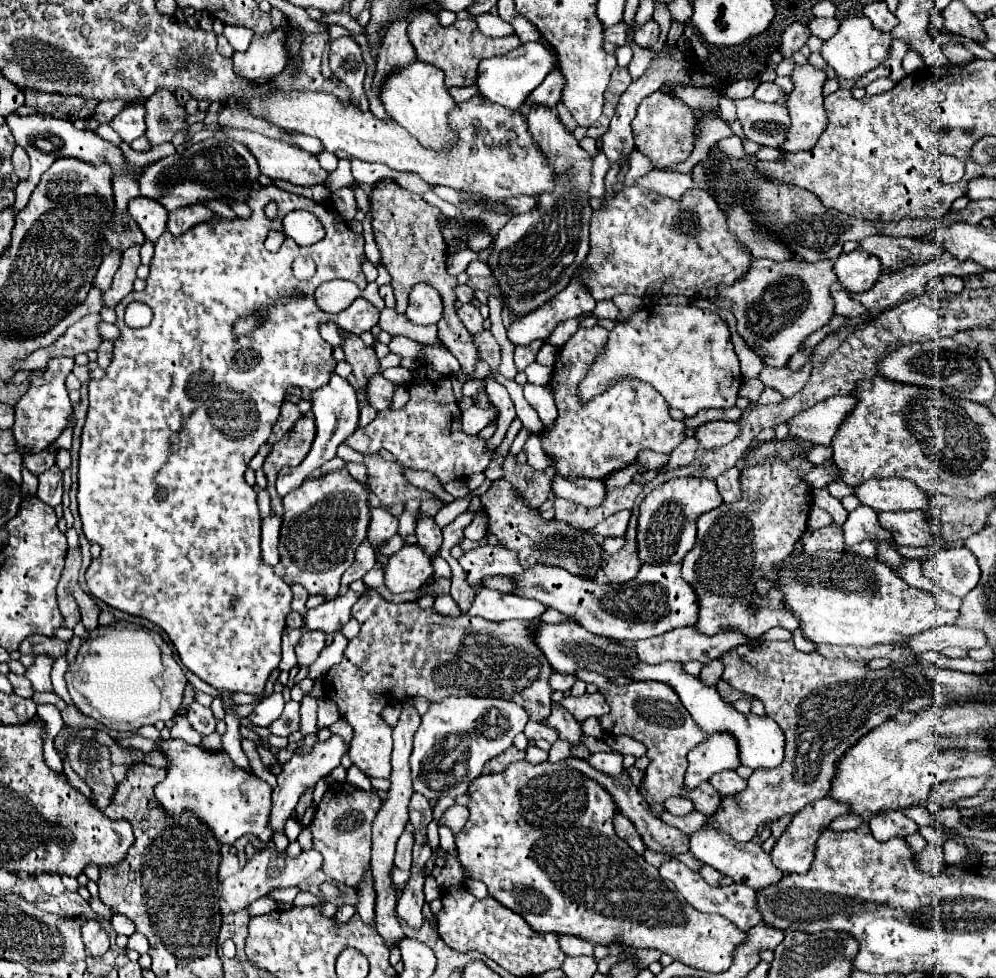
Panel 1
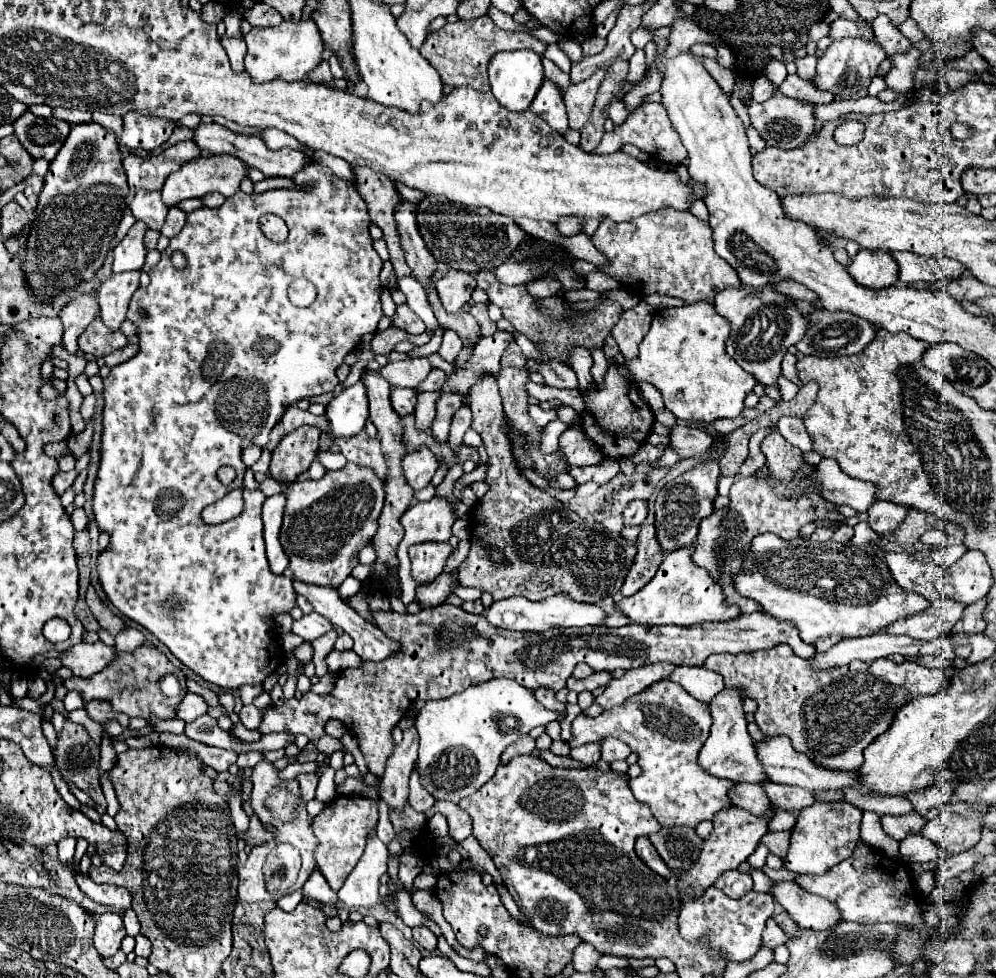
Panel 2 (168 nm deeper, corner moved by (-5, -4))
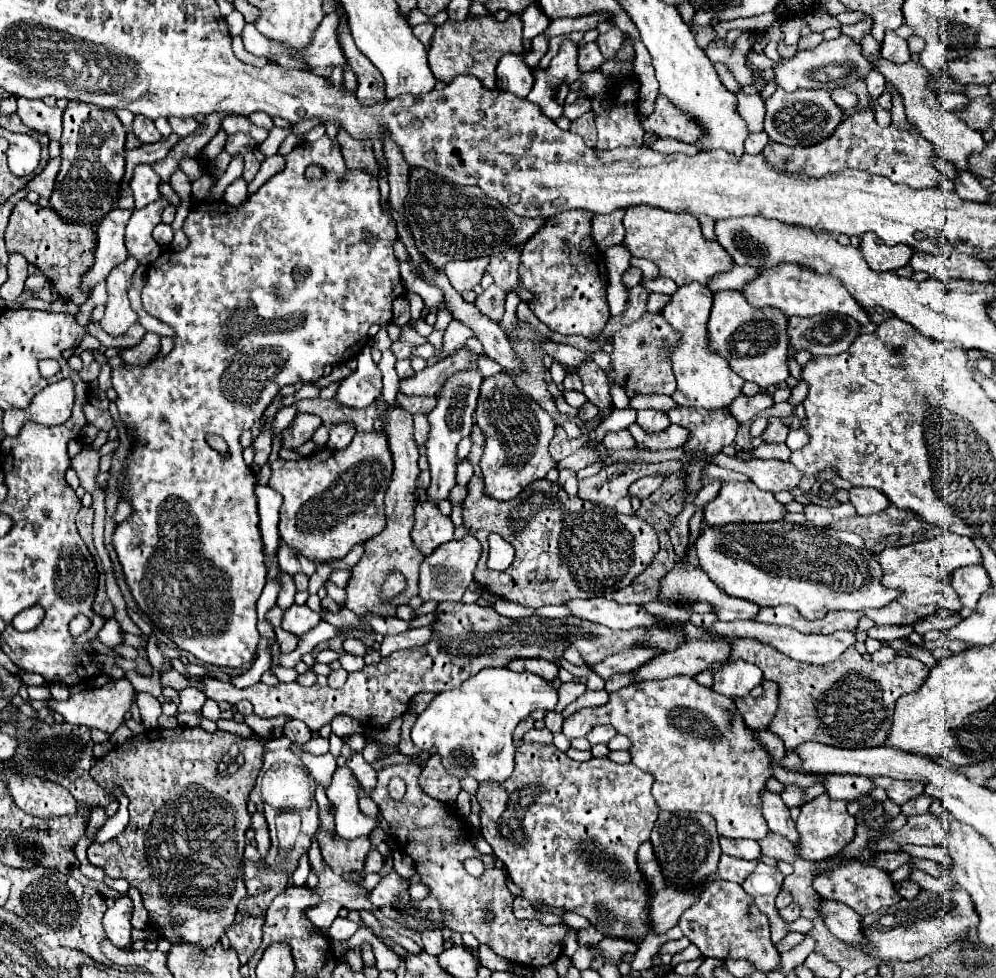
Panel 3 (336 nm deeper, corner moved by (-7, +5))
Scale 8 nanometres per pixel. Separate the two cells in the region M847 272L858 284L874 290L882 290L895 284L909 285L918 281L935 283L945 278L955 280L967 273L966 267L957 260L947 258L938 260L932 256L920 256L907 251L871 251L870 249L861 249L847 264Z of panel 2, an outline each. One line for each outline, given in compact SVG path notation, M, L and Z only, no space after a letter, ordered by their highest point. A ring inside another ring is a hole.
M861 249L847 264L847 272L854 281L874 290L898 284L898 271L889 251Z
M889 251L898 264L898 284L909 285L918 281L935 283L939 280L960 279L967 273L957 260L920 256L914 252Z

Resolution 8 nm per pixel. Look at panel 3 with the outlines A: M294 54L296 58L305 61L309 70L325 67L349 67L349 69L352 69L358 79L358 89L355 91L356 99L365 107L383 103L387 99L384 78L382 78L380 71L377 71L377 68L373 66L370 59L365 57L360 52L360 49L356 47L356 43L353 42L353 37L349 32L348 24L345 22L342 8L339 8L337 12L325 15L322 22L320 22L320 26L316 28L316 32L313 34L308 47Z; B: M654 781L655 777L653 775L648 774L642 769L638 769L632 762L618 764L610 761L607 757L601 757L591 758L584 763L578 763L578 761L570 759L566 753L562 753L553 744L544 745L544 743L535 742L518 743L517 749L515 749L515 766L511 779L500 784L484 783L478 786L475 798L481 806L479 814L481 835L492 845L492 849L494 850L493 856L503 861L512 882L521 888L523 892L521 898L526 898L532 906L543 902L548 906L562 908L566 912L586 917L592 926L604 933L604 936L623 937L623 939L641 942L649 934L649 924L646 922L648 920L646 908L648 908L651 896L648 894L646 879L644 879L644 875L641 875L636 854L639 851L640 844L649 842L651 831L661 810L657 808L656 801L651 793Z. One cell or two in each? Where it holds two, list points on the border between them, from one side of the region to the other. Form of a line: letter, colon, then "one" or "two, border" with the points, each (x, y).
A: two, border (337, 11), (340, 16), (337, 28), (338, 42), (348, 66)
B: one

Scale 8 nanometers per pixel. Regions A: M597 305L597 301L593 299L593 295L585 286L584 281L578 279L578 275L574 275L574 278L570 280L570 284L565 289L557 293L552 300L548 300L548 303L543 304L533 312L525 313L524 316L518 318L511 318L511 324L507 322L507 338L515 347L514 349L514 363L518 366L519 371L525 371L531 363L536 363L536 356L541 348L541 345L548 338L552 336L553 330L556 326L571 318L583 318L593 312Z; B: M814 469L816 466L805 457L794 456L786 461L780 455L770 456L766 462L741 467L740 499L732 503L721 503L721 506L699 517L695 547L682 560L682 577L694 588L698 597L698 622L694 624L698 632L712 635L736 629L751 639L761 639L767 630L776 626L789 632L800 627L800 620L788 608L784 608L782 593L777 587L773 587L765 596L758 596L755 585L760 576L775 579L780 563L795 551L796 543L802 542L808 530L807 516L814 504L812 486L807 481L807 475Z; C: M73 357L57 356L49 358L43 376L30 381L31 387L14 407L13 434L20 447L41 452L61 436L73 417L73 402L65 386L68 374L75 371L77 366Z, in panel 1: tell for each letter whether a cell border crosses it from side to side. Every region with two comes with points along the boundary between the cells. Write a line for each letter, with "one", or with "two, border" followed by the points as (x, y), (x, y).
A: two, border (543, 343), (540, 339), (534, 339), (526, 345), (518, 345), (516, 347)
B: one
C: one

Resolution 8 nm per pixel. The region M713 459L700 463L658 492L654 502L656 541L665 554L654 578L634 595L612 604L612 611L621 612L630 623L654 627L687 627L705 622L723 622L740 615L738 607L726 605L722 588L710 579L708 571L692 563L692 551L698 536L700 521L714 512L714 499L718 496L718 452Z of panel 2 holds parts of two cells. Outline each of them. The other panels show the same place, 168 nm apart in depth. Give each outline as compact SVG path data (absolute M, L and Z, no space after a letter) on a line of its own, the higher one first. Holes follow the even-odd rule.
M712 452L713 459L700 463L675 480L668 482L658 492L654 502L656 541L665 555L679 548L693 547L698 536L700 521L714 512L714 499L718 496L719 472L718 452Z
M693 547L679 548L665 555L654 578L634 595L612 604L630 623L654 627L687 627L705 622L723 622L740 615L738 607L726 605L722 588L710 579L708 571L692 563Z

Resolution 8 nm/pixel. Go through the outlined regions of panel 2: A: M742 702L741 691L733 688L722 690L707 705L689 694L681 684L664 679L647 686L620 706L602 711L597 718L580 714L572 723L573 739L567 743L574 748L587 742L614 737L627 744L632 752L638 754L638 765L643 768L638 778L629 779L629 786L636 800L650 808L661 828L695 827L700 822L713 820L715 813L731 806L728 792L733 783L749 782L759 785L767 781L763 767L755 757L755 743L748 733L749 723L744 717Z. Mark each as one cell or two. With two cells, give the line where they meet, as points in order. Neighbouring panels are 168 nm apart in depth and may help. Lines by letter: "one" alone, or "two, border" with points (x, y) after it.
A: two, border (709, 705), (712, 723), (709, 733), (698, 749), (697, 763), (712, 775), (733, 782)

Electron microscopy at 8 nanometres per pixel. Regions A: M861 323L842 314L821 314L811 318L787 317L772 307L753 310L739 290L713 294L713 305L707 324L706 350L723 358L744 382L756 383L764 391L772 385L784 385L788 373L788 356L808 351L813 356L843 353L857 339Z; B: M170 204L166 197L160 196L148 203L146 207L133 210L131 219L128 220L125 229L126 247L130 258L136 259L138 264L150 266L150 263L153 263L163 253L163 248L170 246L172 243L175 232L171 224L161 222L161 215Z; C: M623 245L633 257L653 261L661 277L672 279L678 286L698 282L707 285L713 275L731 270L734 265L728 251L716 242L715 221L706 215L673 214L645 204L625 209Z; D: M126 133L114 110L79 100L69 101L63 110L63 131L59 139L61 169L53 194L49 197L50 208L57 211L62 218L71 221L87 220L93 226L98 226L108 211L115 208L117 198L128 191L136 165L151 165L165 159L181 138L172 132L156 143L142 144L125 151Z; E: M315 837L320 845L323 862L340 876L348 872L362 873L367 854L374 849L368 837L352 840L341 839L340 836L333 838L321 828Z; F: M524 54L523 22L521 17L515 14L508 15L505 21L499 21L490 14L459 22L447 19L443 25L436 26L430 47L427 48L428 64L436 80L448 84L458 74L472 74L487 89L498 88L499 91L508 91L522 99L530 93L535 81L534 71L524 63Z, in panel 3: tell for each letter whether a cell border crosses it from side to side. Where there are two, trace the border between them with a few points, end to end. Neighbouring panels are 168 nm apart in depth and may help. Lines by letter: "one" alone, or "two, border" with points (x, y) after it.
A: two, border (787, 317), (786, 333), (789, 351)
B: two, border (161, 222), (151, 231), (151, 234), (163, 247)
C: two, border (697, 216), (701, 234), (707, 239), (715, 240)
D: two, border (125, 151), (124, 171), (118, 182), (121, 193)
E: one
F: two, border (523, 52), (506, 53), (497, 62), (495, 68), (497, 87)

